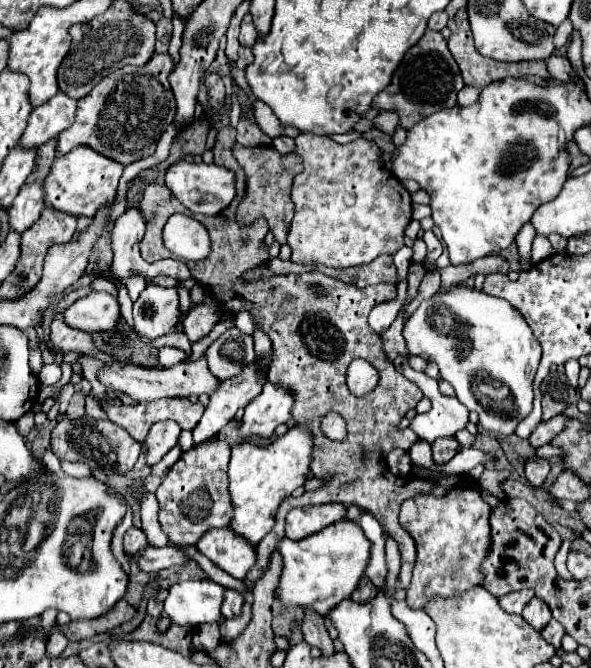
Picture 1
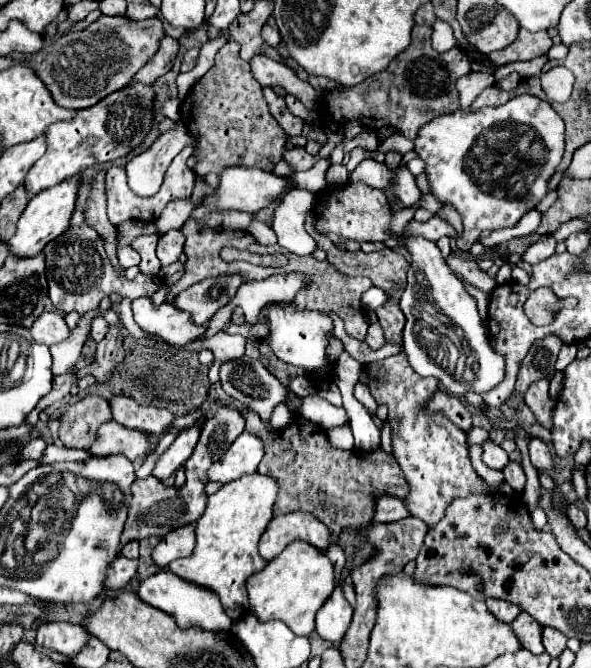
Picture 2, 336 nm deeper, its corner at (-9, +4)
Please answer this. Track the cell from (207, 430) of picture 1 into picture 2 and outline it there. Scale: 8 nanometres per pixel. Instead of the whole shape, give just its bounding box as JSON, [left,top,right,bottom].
[153,427,199,481]

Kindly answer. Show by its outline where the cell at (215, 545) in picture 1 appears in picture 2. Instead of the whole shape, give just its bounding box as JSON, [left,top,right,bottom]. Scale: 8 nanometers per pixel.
[151,525,195,567]

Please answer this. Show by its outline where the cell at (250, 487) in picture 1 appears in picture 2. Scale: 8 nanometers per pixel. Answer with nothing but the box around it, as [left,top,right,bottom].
[169,473,275,621]

